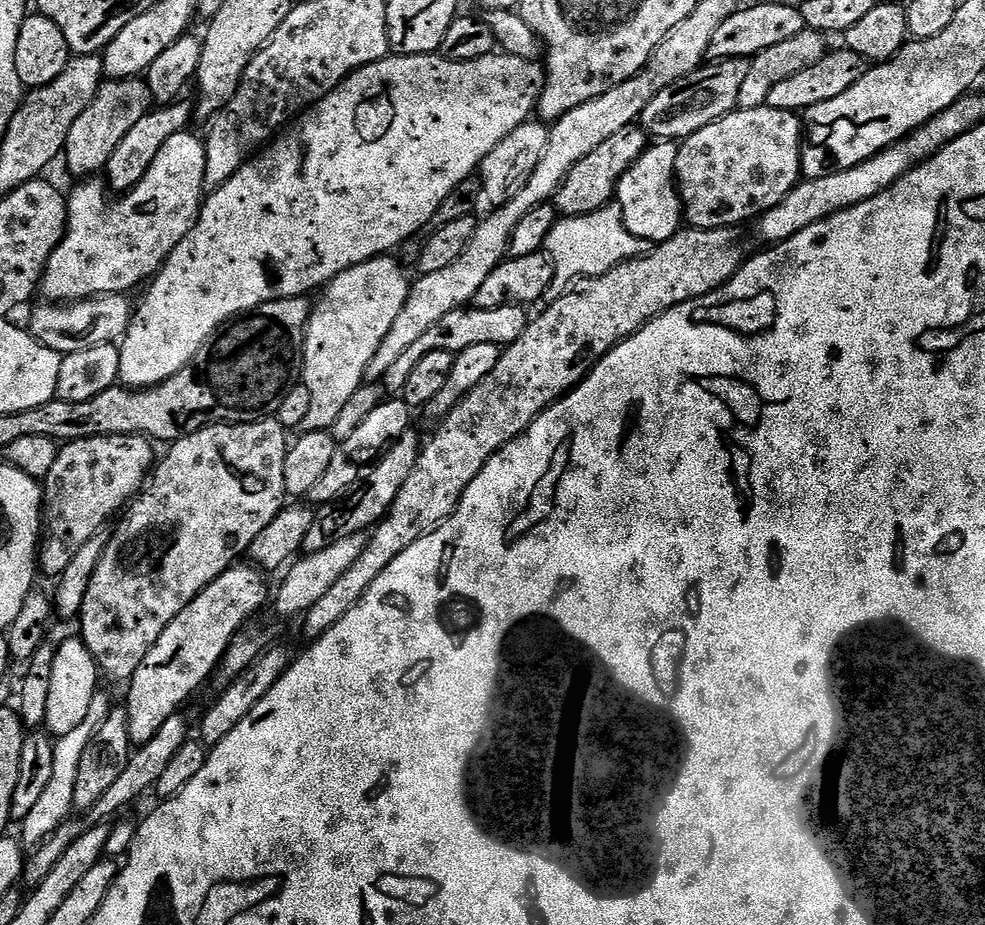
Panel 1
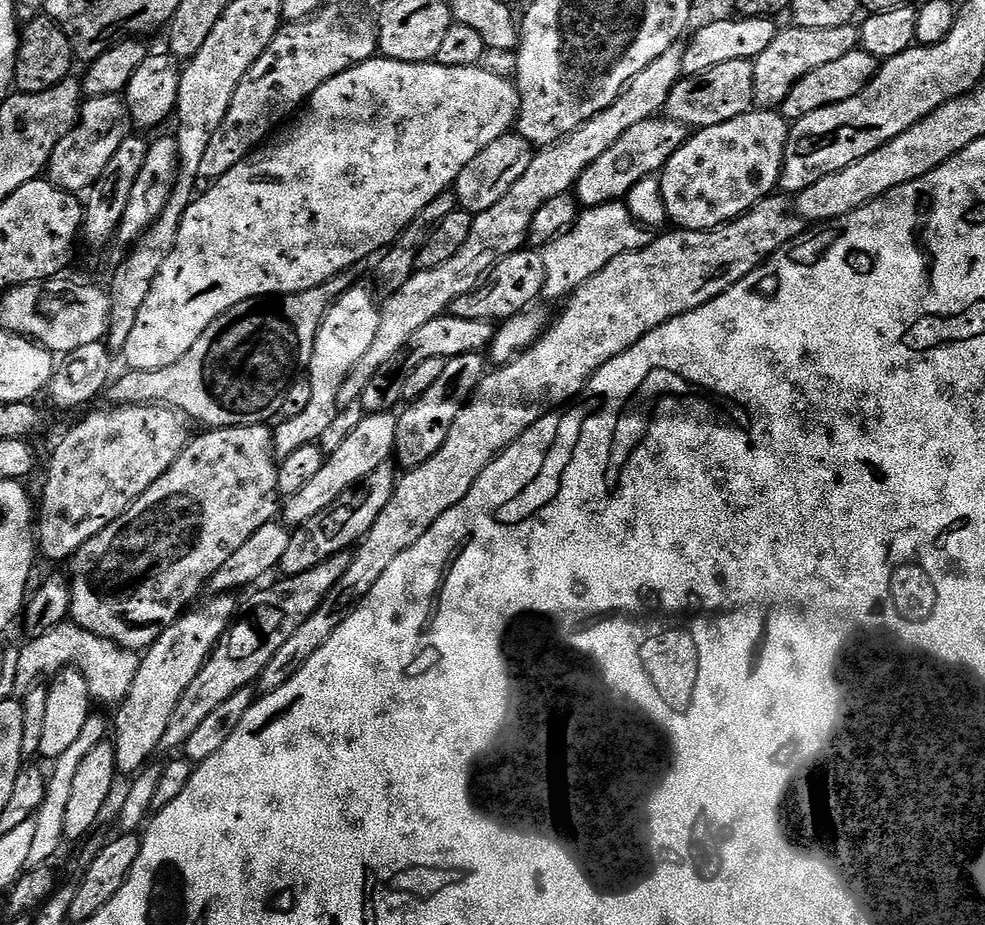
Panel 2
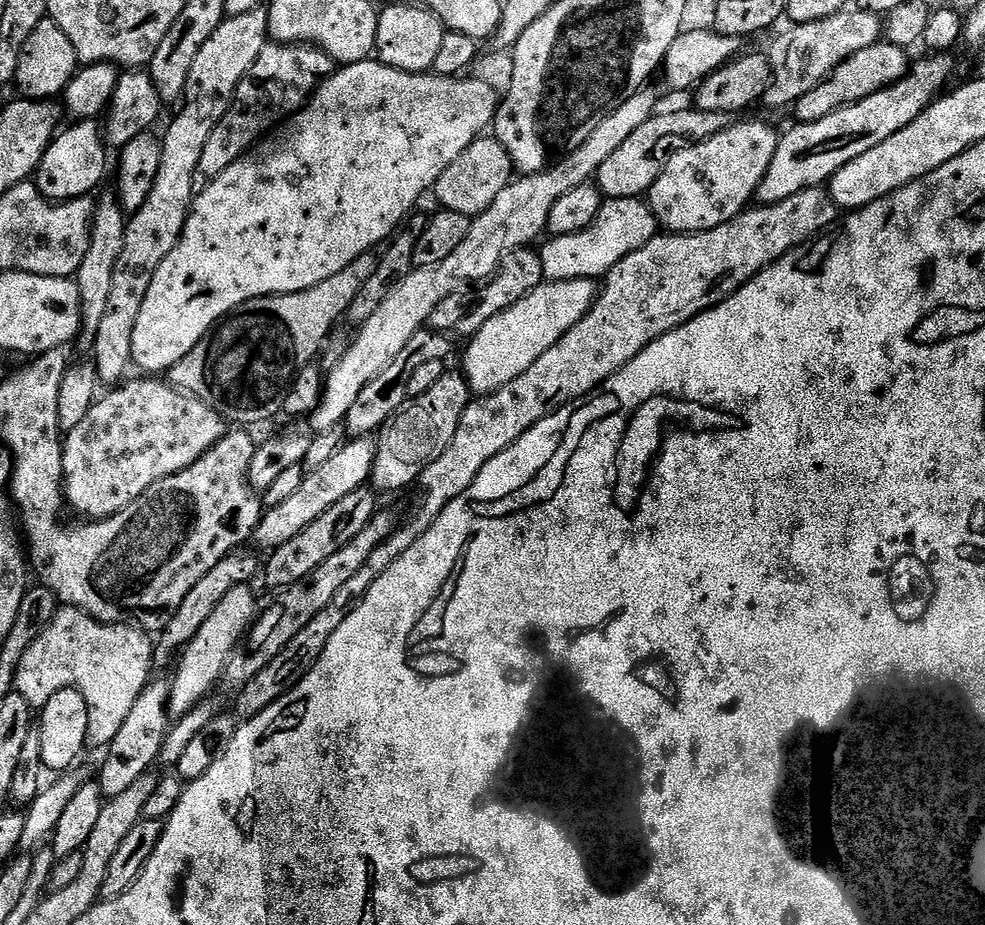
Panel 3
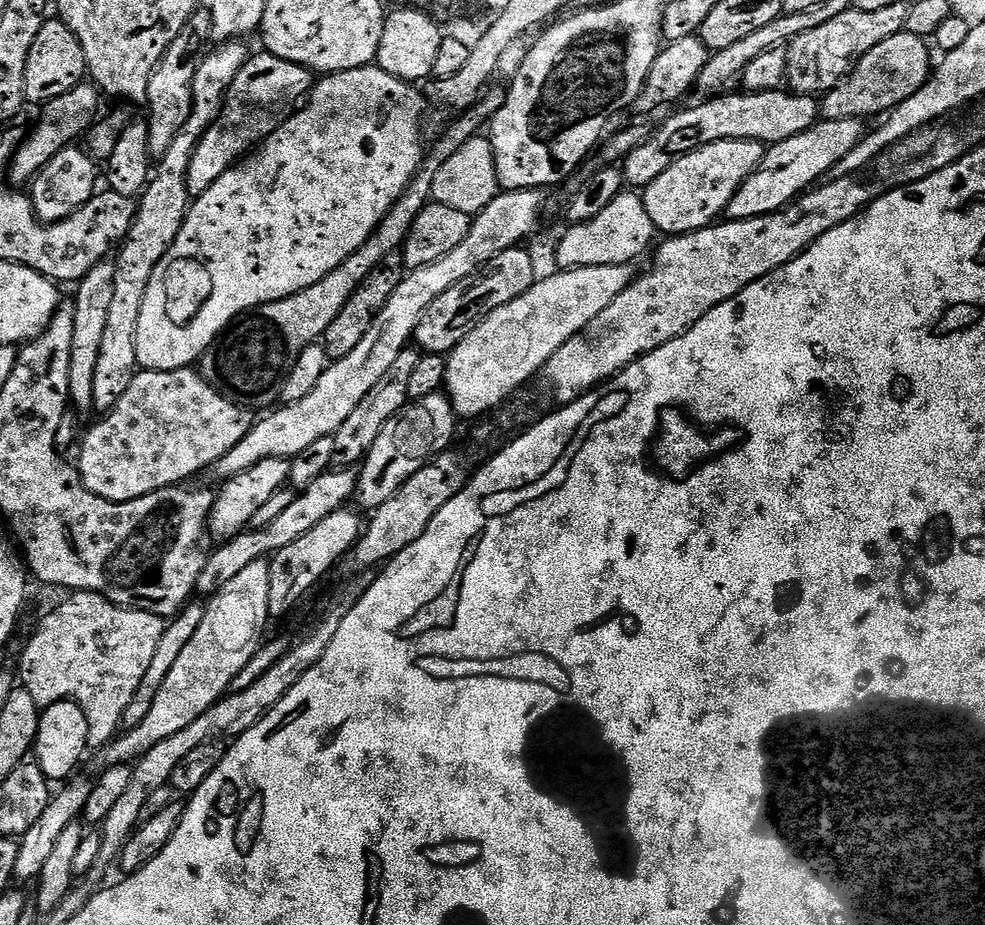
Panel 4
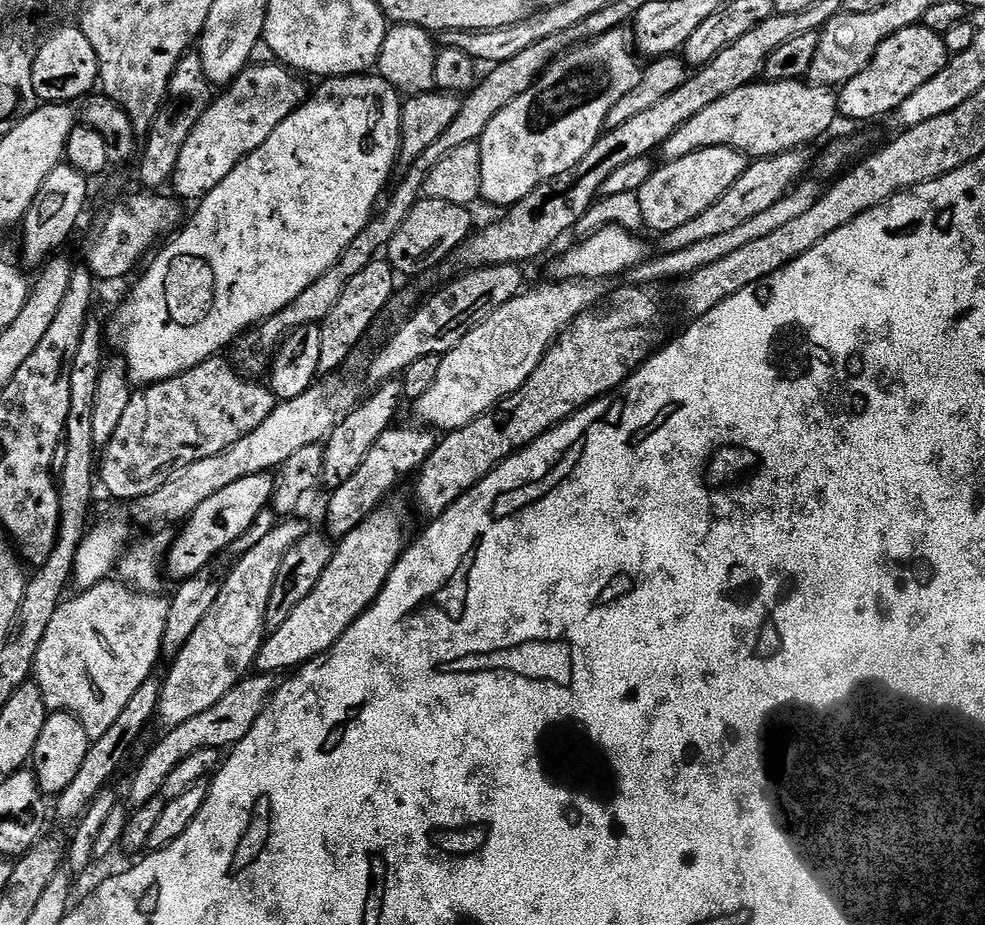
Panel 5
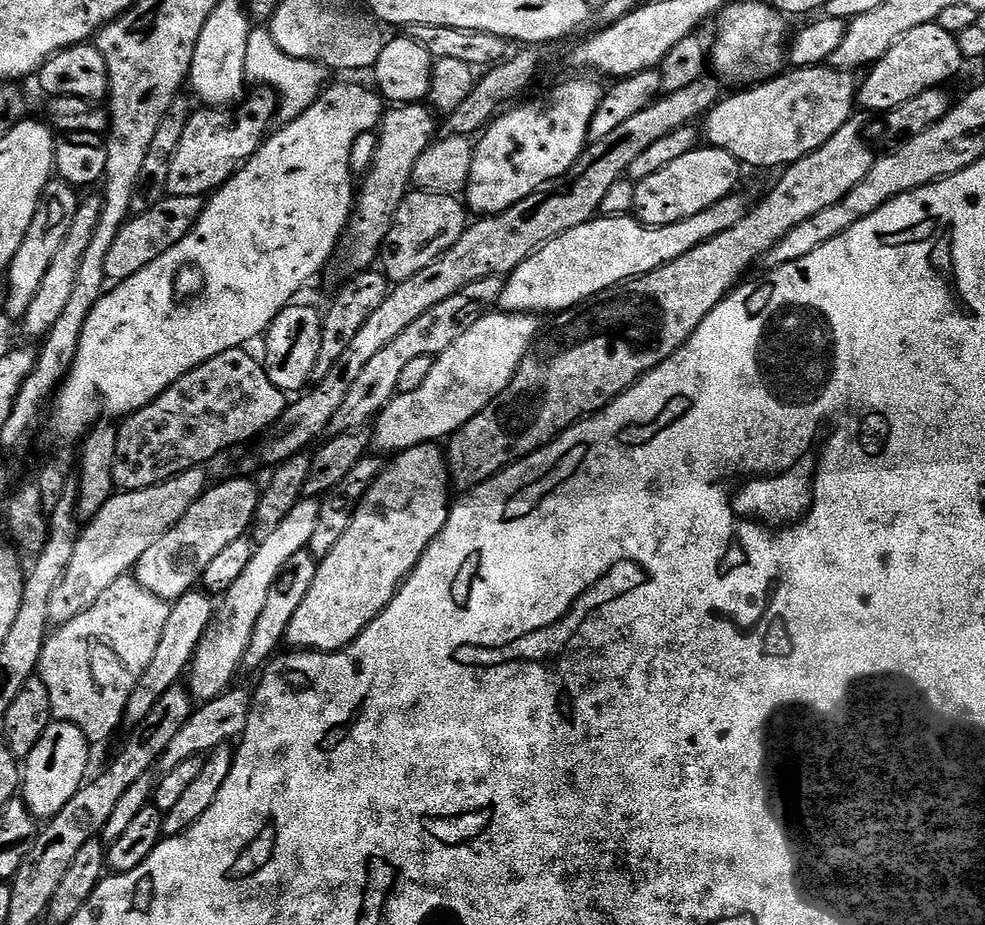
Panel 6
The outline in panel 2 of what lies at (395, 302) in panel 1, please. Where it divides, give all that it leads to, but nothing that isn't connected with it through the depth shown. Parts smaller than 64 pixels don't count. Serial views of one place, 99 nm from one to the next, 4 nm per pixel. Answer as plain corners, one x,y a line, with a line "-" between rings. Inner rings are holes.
357,286
346,290
346,294
337,298
334,306
330,306
318,330
318,338
314,338
314,354
306,369
306,378
310,382
310,403
306,406
306,410
302,410
302,414
289,420
281,419
275,425
272,451
277,461
290,458
290,454
294,454
294,450
302,450
302,446
316,444
322,438
322,433
330,427
330,422
334,422
341,407
342,386
349,374
358,366
366,350
370,350
374,334
378,334
382,308
373,289
368,288

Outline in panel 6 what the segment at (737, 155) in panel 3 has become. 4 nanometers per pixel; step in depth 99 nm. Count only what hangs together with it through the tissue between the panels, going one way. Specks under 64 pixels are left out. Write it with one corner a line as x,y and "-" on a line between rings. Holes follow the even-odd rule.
697,146
691,152
682,154
682,158
670,162
670,166
650,174
650,178
635,181
631,215
641,224
653,228
670,226
670,222
682,222
682,218
702,214
702,210
714,206
714,202
737,191
736,183
740,180
740,171
742,171
740,161
726,154
726,150

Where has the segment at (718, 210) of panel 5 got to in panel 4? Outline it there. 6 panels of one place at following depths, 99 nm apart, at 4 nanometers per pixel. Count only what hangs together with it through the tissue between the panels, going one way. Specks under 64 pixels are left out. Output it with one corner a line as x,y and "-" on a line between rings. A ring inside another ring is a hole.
821,119
810,130
786,138
786,142
771,145
765,151
762,162
742,182
738,194
730,200
726,216
728,220
749,220
772,216
787,208
797,198
809,191
817,182
827,177
830,166
842,162
850,150
858,145
866,130
864,120
826,120

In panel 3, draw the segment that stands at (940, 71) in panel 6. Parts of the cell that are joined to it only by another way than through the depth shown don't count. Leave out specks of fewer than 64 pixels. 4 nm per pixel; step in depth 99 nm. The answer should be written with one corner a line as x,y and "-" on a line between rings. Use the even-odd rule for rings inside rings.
881,42
862,50
857,56
851,56
844,63
839,64
832,73
814,90
802,94
802,98
794,105
796,120
802,124
818,122
818,118
826,118
826,114
834,114
834,110
843,108
846,104
853,104
878,90
897,84
910,71
909,53
905,49
887,42

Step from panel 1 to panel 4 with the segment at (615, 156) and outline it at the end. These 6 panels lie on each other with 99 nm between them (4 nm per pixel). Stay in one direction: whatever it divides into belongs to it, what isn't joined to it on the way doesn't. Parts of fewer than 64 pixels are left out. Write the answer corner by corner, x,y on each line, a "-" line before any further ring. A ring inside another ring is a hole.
786,90
775,92
744,92
713,96
693,108
673,111
660,129
653,131
642,146
638,146
622,161
624,183
629,189
642,190
672,165
678,156
685,156
719,140
759,140
765,146
786,142
794,134
814,127
818,120
818,104
811,96
798,96

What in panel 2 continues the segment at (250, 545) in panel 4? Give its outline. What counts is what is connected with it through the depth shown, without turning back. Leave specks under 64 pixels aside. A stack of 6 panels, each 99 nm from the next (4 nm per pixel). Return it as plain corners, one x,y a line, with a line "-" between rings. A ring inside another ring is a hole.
379,412
378,414
365,415
358,427
352,431
350,438
342,442
342,447
334,450
334,454
325,456
322,470
298,490
298,494
287,497
282,504
282,520
289,529
302,526
302,522
310,522
314,514
322,514
326,506
337,504
346,494
346,490
356,487
366,477
378,470
382,465
393,459
396,451
396,435
398,434
398,422
392,412

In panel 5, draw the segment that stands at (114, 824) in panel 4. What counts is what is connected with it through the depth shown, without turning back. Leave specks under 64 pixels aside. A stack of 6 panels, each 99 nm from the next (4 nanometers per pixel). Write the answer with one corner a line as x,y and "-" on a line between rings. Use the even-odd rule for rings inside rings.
249,674
229,692
222,694
222,698
218,698
218,702
210,706
210,710
202,710
202,714
190,718
190,722
182,722
178,726
168,728
165,736
141,758
140,765
132,776
132,785
128,788
127,803
133,809
137,809
146,806
146,802
157,799
162,790
162,782
166,782
170,770
174,770
174,766
178,766
178,762
182,762
182,758
187,758
189,754
207,748
221,750
235,748
238,742
242,742
242,738
246,738
246,734
250,734
254,722
258,722
258,718
264,712
265,704
272,699
277,687
278,680
275,675

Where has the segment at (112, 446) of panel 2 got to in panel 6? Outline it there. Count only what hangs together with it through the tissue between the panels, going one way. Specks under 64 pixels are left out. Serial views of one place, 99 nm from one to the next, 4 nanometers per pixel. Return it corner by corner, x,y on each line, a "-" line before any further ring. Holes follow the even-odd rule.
247,347
231,348
190,370
174,382
154,402
142,410
123,417
118,428
118,454
114,454
114,482
122,492
133,492
166,482
186,470
207,465
227,448
236,448
255,436
263,437
272,423
283,417
289,397
281,388
270,382
268,371
259,359
248,353

